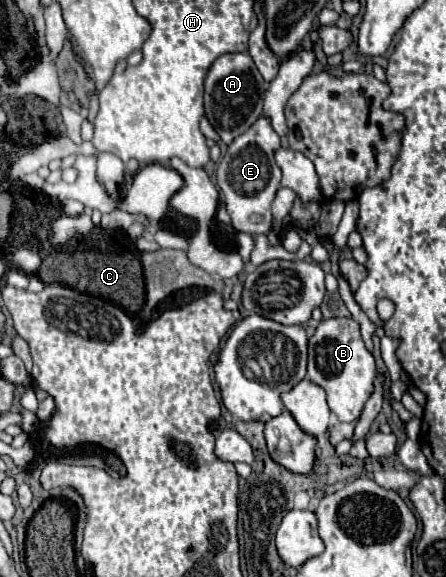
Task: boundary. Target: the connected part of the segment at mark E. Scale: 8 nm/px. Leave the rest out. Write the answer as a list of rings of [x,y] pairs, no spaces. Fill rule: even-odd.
[[[260,116],[252,128],[238,136],[226,150],[224,158],[218,162],[216,184],[222,192],[226,212],[232,218],[232,228],[236,232],[248,234],[266,234],[272,226],[272,200],[280,188],[280,168],[274,160],[274,150],[280,146],[280,136],[270,128],[268,118]]]

